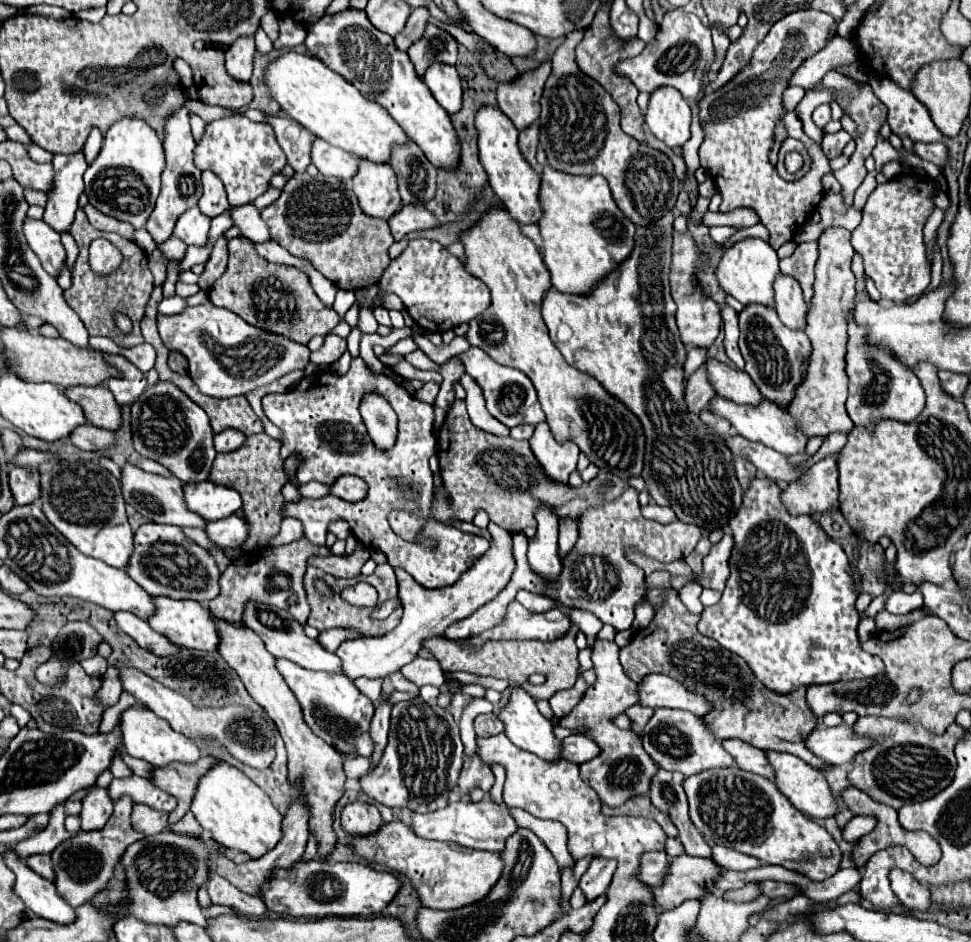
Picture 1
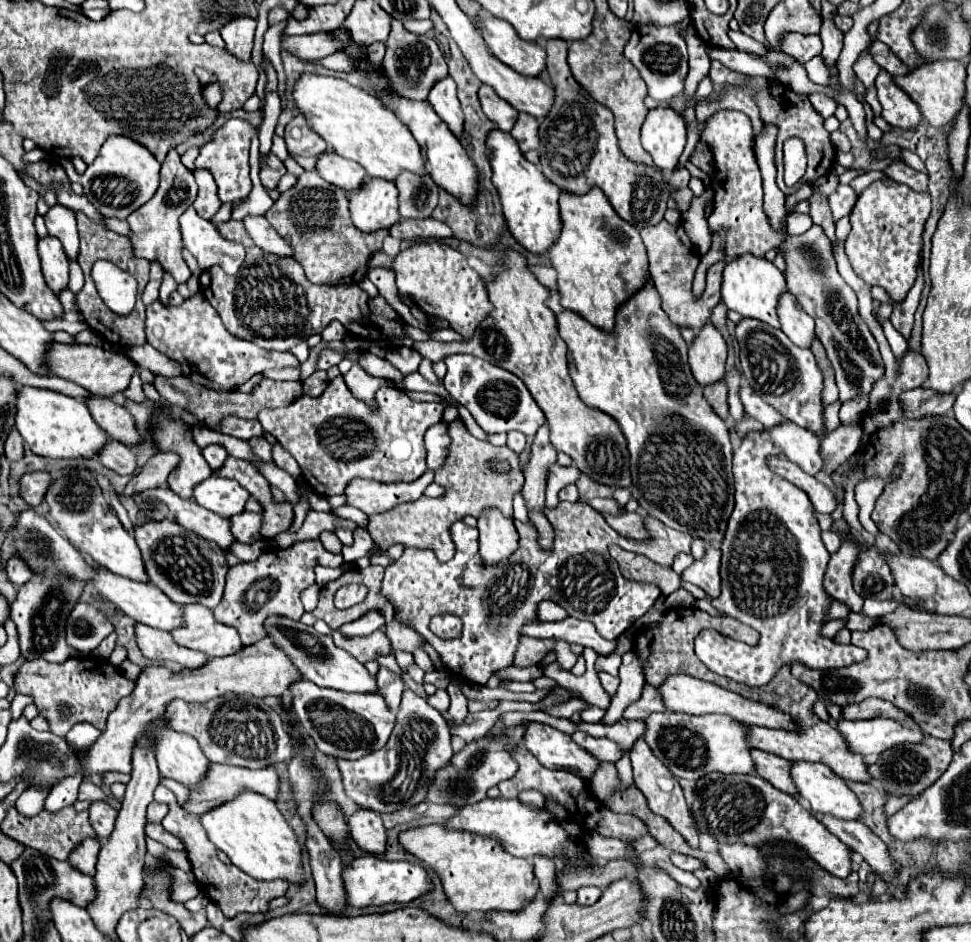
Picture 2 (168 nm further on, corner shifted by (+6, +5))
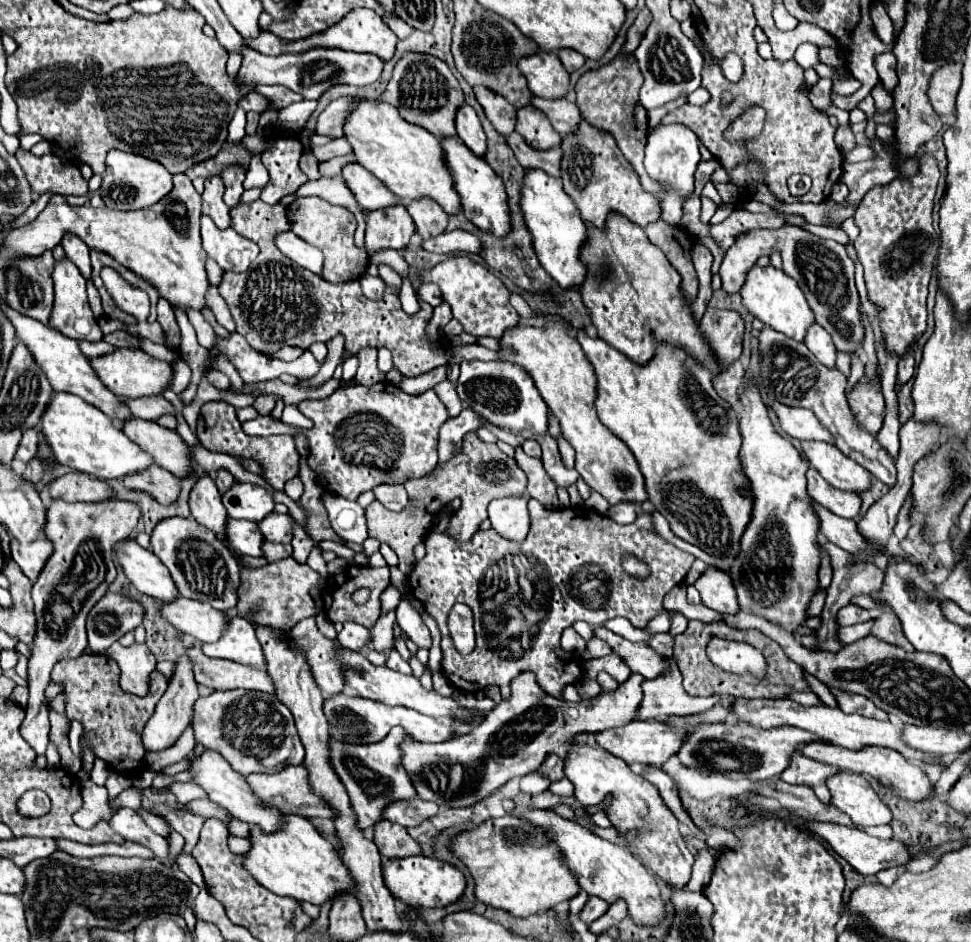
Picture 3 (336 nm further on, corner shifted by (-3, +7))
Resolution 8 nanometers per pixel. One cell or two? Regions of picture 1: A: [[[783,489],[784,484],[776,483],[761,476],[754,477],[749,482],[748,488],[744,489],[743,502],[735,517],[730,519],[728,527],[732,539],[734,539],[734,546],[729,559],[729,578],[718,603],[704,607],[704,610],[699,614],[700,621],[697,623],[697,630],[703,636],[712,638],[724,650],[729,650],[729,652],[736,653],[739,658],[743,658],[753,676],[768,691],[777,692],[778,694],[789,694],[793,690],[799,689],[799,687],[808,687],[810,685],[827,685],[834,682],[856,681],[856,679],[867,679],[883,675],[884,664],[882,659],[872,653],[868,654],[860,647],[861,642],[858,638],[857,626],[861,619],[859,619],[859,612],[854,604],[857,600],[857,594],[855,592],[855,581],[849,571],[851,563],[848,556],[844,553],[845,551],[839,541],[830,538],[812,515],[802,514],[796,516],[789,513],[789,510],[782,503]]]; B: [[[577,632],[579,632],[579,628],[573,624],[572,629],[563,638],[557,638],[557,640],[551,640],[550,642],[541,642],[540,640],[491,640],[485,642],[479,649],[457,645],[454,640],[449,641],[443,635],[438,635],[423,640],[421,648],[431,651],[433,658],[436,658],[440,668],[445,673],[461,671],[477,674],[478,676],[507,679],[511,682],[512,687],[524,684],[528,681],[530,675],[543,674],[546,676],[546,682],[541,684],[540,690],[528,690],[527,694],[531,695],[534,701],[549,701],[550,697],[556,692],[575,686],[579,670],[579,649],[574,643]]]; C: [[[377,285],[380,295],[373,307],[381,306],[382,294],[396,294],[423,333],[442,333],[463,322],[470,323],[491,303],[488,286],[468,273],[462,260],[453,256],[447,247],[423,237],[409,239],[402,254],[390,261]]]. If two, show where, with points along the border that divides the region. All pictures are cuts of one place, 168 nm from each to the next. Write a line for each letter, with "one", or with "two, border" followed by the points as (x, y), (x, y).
A: one
B: one
C: one

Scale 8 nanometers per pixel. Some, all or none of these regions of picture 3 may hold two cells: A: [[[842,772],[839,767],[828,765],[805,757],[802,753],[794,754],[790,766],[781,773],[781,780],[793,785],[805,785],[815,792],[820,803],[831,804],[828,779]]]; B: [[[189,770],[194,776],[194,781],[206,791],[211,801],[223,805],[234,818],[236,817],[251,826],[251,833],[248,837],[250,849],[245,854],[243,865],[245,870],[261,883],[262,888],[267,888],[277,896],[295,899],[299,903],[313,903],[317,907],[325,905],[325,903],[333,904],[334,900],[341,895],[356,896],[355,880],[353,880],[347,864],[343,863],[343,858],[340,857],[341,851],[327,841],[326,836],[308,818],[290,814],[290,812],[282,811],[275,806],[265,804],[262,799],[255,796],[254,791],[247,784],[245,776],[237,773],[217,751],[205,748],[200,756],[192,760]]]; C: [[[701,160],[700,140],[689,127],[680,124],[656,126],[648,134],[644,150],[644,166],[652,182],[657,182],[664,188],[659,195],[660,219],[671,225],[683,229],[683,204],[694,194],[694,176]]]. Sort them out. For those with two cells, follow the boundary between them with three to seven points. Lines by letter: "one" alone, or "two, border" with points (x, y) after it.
A: one
B: two, border (290, 815), (283, 820), (279, 830), (271, 833), (265, 833), (255, 825), (251, 826)
C: one

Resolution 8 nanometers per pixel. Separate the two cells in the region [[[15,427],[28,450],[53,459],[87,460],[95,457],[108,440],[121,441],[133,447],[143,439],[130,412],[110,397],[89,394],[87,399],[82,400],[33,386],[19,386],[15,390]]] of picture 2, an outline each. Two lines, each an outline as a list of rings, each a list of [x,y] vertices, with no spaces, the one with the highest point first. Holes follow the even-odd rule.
[[[19,386],[15,390],[15,427],[28,450],[53,459],[93,458],[109,440],[90,415],[85,400],[33,386]]]
[[[89,394],[85,403],[95,423],[107,433],[109,440],[121,441],[133,447],[143,439],[130,412],[114,403],[110,397]]]

